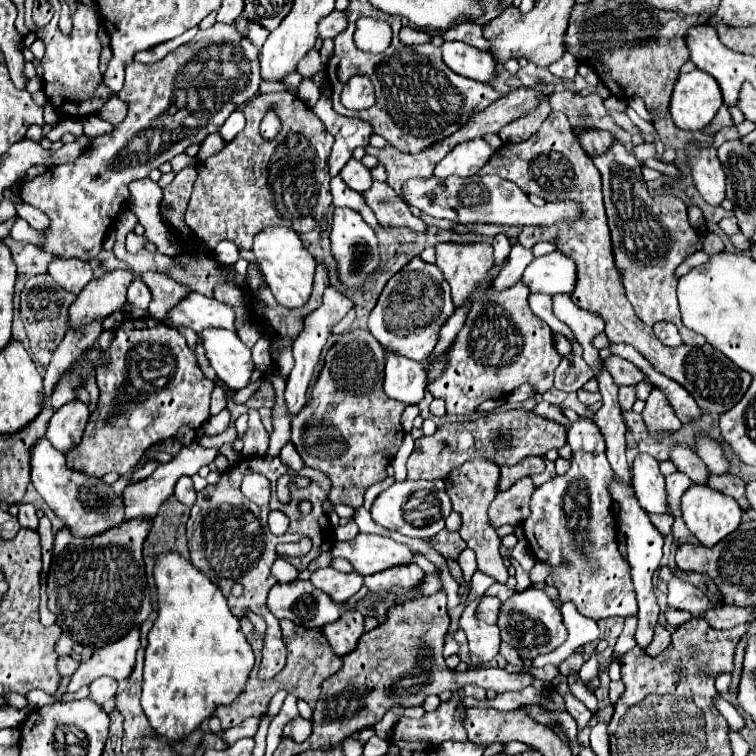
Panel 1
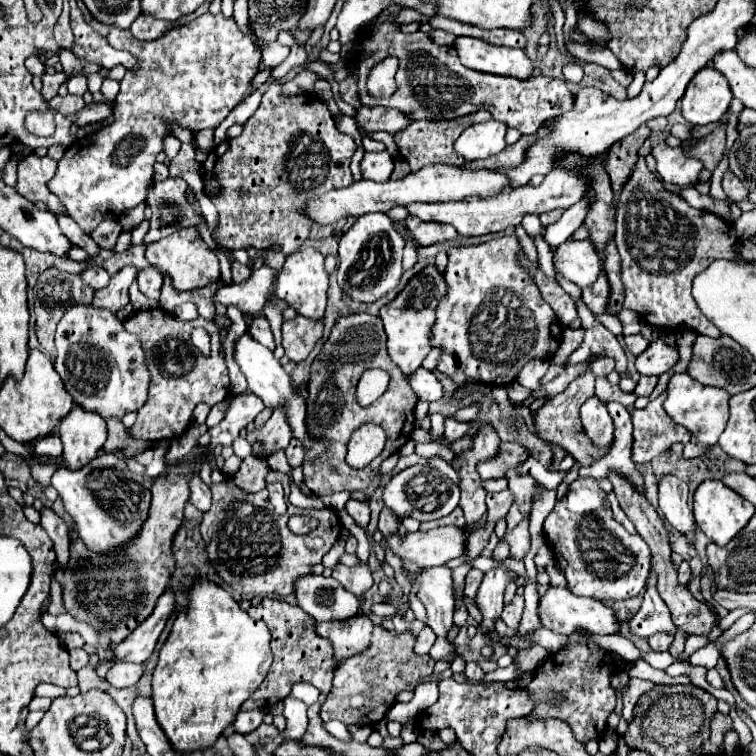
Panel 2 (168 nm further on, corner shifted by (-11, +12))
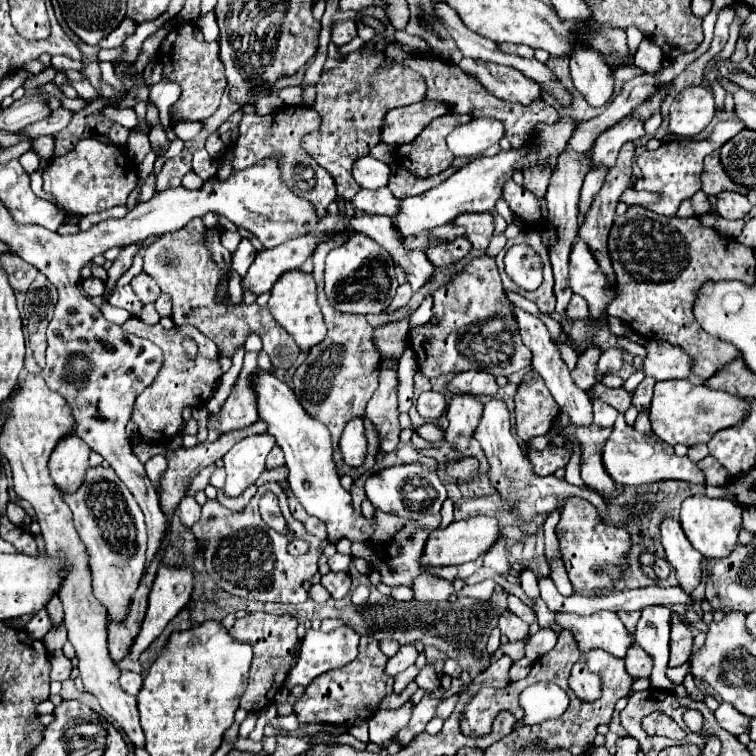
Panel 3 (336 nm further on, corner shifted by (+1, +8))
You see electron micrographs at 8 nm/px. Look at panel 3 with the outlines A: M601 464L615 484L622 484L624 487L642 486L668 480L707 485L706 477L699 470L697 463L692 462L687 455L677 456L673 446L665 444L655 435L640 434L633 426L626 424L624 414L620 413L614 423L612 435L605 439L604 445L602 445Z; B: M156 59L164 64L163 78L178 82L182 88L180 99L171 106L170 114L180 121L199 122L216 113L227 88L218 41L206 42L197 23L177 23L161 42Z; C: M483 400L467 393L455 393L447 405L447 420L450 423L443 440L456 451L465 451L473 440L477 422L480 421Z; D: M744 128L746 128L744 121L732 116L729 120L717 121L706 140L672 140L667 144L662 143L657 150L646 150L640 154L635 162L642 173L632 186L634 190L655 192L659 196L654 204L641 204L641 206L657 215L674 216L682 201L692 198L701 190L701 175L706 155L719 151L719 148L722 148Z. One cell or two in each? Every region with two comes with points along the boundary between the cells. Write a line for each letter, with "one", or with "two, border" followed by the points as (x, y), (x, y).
A: one
B: one
C: one
D: one

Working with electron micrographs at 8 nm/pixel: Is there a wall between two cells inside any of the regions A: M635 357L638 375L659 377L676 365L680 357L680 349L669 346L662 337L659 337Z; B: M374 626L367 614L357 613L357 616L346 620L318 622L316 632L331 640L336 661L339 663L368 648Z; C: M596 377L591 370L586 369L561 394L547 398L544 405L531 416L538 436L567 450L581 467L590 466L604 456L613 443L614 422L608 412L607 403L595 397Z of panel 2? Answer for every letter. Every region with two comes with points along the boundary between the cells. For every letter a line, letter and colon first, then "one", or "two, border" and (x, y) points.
A: one
B: one
C: two, border (594, 397), (588, 397), (580, 405), (580, 422), (585, 435), (596, 448), (608, 447)

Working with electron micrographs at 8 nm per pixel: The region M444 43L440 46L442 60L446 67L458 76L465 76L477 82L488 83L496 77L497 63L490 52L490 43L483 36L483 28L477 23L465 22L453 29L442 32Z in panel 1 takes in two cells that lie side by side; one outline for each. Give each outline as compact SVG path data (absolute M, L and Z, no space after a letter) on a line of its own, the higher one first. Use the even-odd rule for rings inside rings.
M465 22L442 32L444 42L460 41L479 50L490 51L490 43L483 36L483 28L477 23Z
M447 41L440 46L446 67L458 76L488 83L496 77L496 58L490 51L479 50L460 41Z

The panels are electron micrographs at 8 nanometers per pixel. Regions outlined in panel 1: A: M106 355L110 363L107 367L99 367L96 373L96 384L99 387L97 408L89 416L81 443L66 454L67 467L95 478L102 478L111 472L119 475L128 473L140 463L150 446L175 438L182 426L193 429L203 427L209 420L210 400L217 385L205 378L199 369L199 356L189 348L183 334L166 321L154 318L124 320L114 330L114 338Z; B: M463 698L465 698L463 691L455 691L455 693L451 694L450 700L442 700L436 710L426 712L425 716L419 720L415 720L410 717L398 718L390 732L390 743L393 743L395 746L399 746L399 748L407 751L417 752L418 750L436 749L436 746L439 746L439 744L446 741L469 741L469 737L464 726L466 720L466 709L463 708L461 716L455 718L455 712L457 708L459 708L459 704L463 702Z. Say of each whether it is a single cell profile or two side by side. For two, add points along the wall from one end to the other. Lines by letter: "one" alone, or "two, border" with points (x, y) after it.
A: one
B: one

